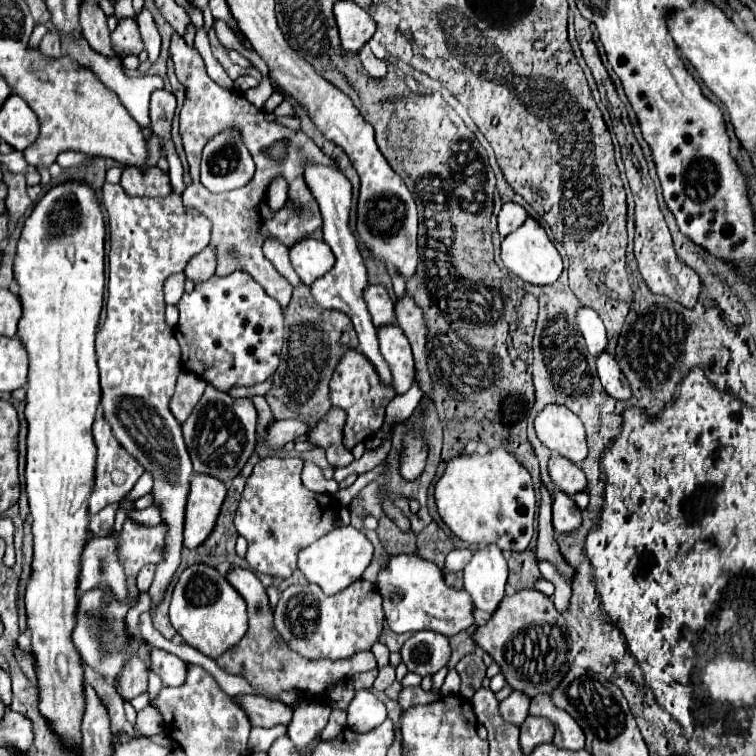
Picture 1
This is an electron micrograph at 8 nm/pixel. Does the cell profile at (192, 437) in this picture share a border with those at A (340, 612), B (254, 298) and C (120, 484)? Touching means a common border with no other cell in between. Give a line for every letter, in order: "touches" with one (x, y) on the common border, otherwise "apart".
A: apart
B: touches (216, 388)
C: apart

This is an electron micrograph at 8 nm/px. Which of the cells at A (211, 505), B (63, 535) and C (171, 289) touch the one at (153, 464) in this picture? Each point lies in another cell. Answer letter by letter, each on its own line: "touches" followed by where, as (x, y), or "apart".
A: touches (184, 509)
B: touches (98, 368)
C: touches (163, 285)

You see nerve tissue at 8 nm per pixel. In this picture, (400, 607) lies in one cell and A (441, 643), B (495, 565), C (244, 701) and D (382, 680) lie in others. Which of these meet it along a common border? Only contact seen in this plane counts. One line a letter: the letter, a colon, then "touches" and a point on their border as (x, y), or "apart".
A: touches (430, 630)
B: touches (469, 595)
C: apart
D: apart

